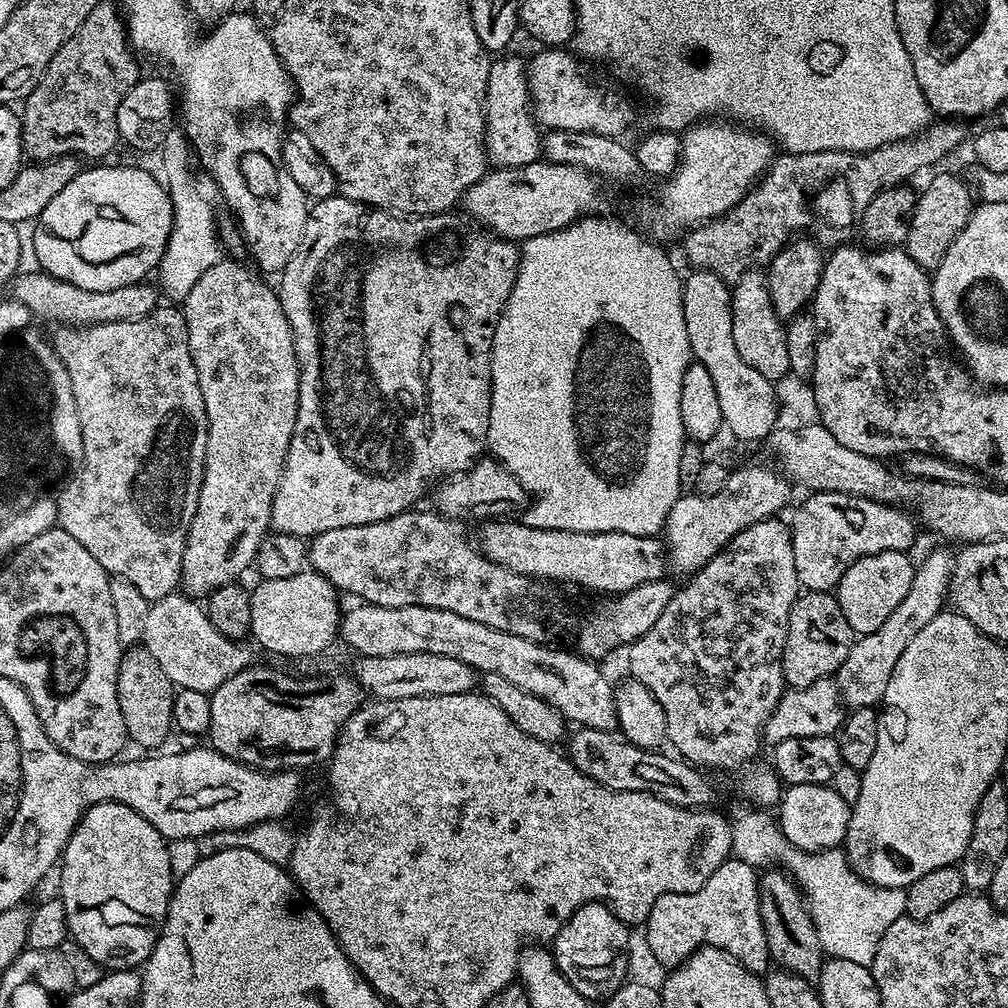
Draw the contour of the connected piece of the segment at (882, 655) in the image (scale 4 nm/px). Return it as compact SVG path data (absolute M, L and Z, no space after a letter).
M932 552L924 561L919 561L914 582L910 586L910 594L898 602L894 614L878 626L870 634L860 636L855 641L842 666L834 673L834 679L840 687L840 699L849 709L870 708L879 705L886 694L886 686L890 686L890 674L894 674L894 666L898 666L898 658L902 658L902 650L910 646L910 642L935 616L940 615L946 604L948 580L952 576L954 556L948 552Z

